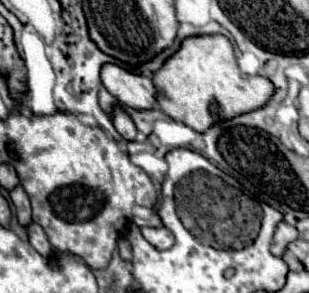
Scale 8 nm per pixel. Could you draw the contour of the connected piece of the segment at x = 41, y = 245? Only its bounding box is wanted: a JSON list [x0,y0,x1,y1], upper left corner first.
[27,222,53,256]

